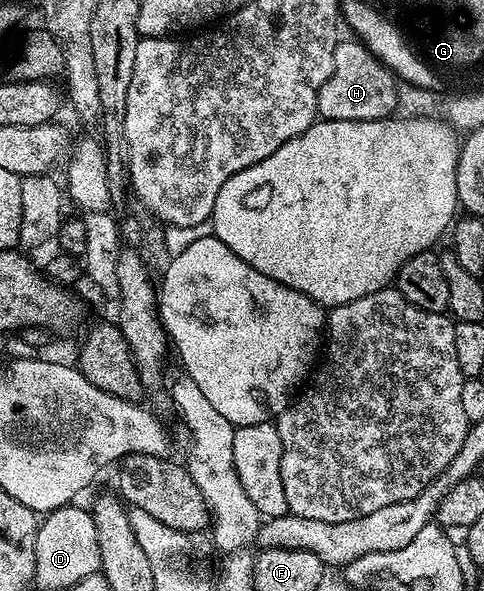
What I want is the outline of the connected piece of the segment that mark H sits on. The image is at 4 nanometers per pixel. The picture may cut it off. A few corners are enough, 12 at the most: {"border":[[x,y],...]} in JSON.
{"border":[[336,42],[318,91],[326,121],[397,112],[397,76],[363,42]]}

